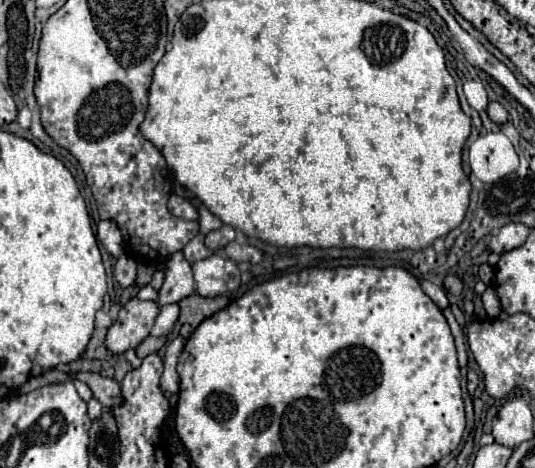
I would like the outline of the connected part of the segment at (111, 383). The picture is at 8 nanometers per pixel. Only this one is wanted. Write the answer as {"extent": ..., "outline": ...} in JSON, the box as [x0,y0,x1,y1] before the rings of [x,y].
{"extent":[71,372,121,408],"outline":[[[75,372],[71,374],[71,380],[85,382],[91,388],[93,398],[99,400],[99,404],[105,408],[121,404],[121,386],[113,378],[103,378],[101,374],[93,372]]]}

